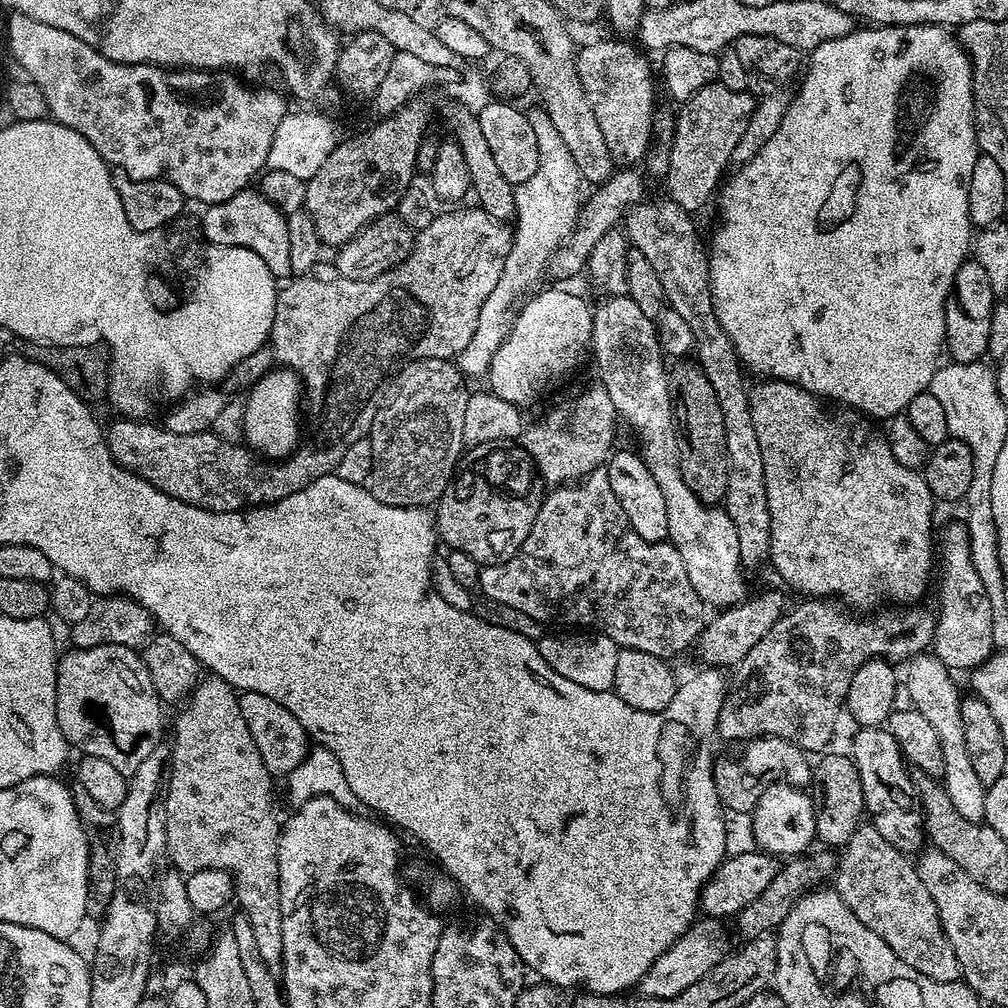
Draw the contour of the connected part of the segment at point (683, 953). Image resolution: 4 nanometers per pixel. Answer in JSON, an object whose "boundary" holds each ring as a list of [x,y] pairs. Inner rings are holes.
{"boundary":[[[716,918],[697,919],[684,935],[679,936],[654,961],[650,970],[646,970],[638,985],[639,995],[650,998],[674,998],[682,994],[682,990],[694,986],[694,982],[698,982],[698,978],[702,978],[714,966],[718,966],[718,962],[722,962],[730,952],[728,936],[720,924],[723,923]]]}

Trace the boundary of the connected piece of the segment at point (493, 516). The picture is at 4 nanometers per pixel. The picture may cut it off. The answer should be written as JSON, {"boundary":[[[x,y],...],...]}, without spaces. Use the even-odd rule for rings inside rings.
{"boundary":[[[464,476],[455,485],[454,490],[449,490],[436,501],[434,515],[436,517],[436,535],[441,541],[449,545],[451,551],[470,554],[474,562],[482,566],[498,564],[510,558],[514,558],[516,551],[526,542],[526,534],[530,534],[530,526],[534,526],[537,501],[525,498],[523,495],[511,495],[499,487],[491,488],[480,476]]]}

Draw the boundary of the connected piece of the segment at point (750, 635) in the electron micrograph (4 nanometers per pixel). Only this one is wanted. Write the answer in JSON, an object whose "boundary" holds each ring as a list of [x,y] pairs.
{"boundary":[[[772,588],[769,592],[764,592],[761,596],[745,599],[743,602],[733,604],[730,608],[717,611],[716,617],[709,619],[702,631],[700,639],[696,641],[695,651],[700,651],[700,660],[709,668],[717,670],[732,670],[737,664],[750,654],[750,649],[757,642],[762,642],[762,638],[782,618],[786,609],[789,607],[788,600],[779,592],[778,589]]]}

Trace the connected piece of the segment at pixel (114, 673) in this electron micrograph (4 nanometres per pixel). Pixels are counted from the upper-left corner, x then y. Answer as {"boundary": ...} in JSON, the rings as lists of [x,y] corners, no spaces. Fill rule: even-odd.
{"boundary":[[[103,644],[93,648],[72,648],[68,650],[65,656],[63,653],[59,657],[56,666],[56,717],[58,718],[58,726],[68,740],[69,745],[73,749],[81,748],[79,751],[83,755],[93,756],[94,758],[106,758],[106,762],[111,762],[114,766],[118,766],[118,770],[122,770],[126,774],[136,772],[138,766],[142,766],[142,762],[146,762],[146,758],[150,758],[150,754],[155,748],[161,747],[162,740],[160,740],[160,735],[164,732],[164,716],[160,713],[160,707],[162,707],[160,695],[154,690],[154,682],[150,682],[150,674],[144,665],[143,655],[135,648],[127,648],[117,644]]]}

